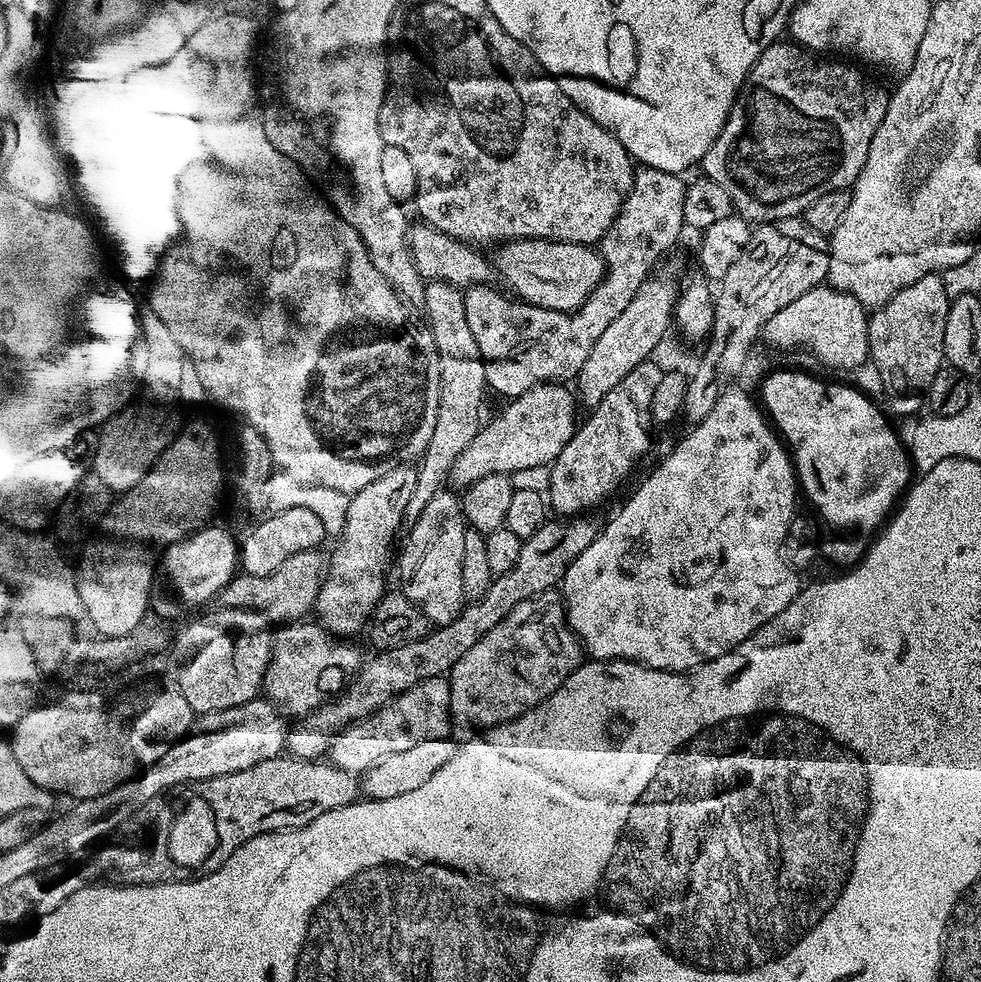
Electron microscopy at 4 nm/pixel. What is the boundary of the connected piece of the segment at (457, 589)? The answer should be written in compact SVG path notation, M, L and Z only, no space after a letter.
M449 490L436 493L422 510L417 520L411 521L412 528L403 537L404 549L399 549L400 584L403 594L410 598L426 614L429 625L439 626L454 622L465 606L462 590L462 538L466 521L462 511L462 500Z

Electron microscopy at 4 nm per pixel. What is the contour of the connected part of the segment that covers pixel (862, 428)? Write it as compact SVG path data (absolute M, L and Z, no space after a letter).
M769 371L763 377L760 392L764 395L762 399L762 408L770 417L771 423L774 425L775 431L786 441L787 447L790 449L791 455L794 457L794 467L798 477L799 487L806 495L812 499L814 507L820 511L820 516L828 524L833 524L836 530L856 530L852 528L876 528L889 519L890 513L897 507L898 501L905 495L906 489L909 487L908 468L910 469L910 456L900 445L900 440L896 437L894 429L888 425L888 420L859 392L856 388L847 388L844 384L827 384L824 380L815 380L812 376L807 376L804 372L775 372Z

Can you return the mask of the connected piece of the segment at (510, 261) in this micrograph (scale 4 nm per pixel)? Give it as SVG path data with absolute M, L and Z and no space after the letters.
M521 238L499 245L495 252L495 271L504 275L505 282L519 299L525 304L559 312L578 311L588 300L588 295L600 285L606 271L599 251L586 244L558 244Z

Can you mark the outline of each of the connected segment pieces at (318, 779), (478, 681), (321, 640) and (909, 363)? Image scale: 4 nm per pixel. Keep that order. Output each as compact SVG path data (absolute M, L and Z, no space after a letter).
M281 754L250 770L222 774L218 778L197 780L200 792L208 796L219 819L220 841L212 857L205 862L203 871L210 873L221 868L250 838L267 832L283 832L285 828L301 828L314 818L347 804L355 804L362 792L362 784L353 773L342 770L330 762L299 760L291 754Z
M549 590L526 602L518 602L490 634L478 638L478 642L454 662L447 677L453 721L476 728L472 730L487 730L515 720L552 696L554 690L574 674L585 656L579 638L568 624L559 591Z
M292 622L279 629L274 640L274 655L272 663L268 666L266 677L266 696L273 704L279 706L285 713L303 717L305 714L316 711L317 708L327 704L329 700L341 695L347 689L350 681L362 667L360 652L352 644L344 640L332 641L325 629L319 623Z
M933 274L926 278L918 278L910 286L898 290L894 298L890 298L879 308L875 309L868 318L868 354L871 367L876 367L880 375L880 384L886 395L892 399L892 408L900 416L908 416L922 408L922 400L916 395L923 393L930 386L934 374L945 363L944 339L946 338L946 314L950 298L946 294L944 277Z

